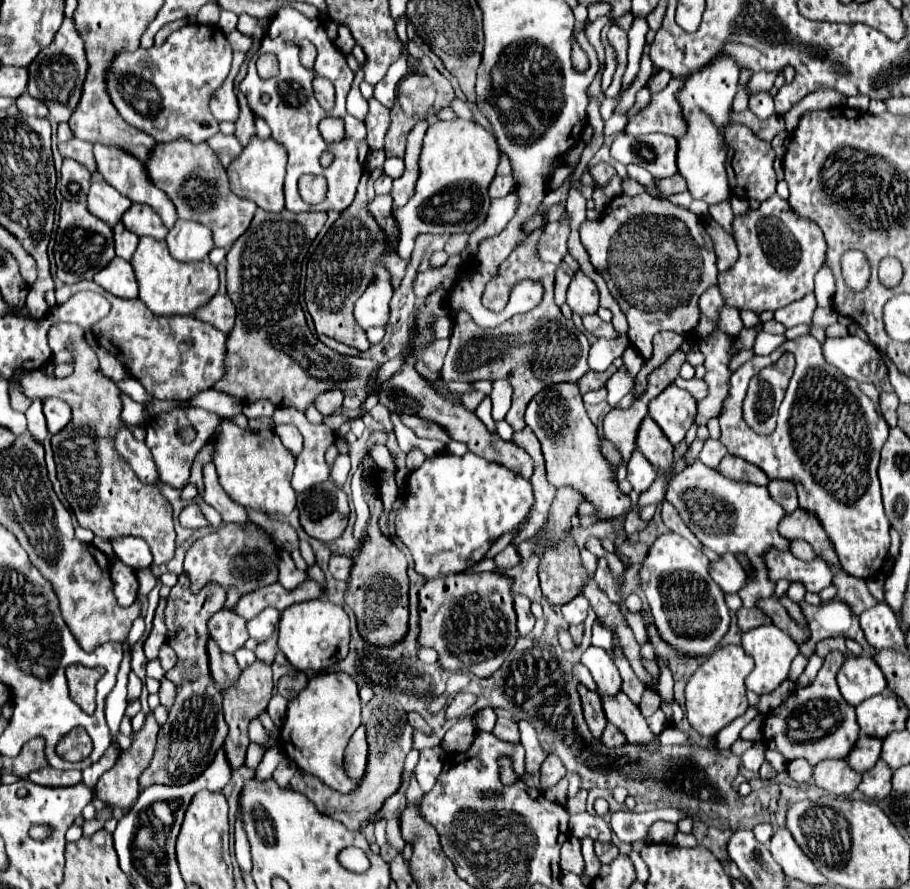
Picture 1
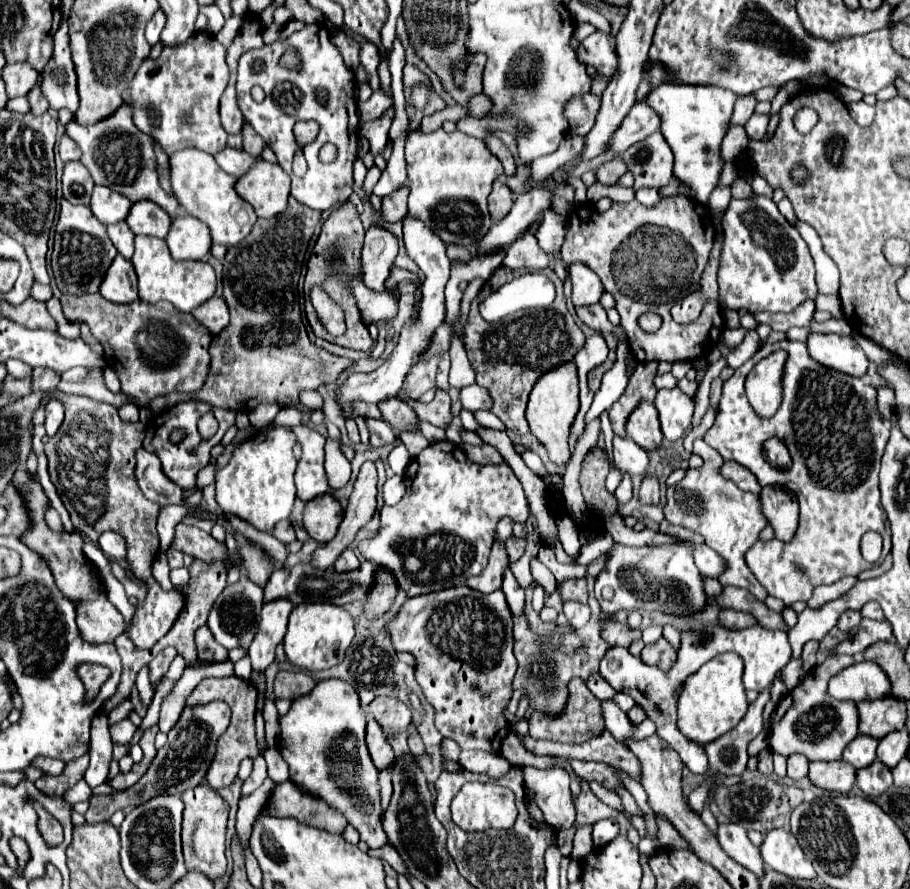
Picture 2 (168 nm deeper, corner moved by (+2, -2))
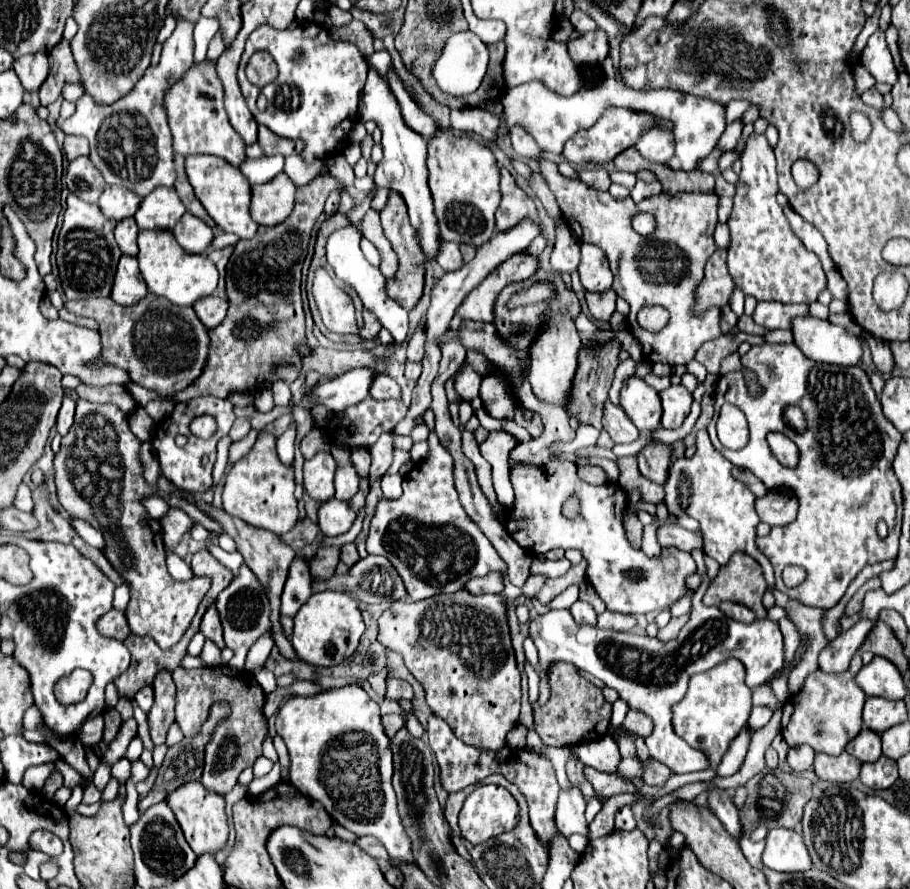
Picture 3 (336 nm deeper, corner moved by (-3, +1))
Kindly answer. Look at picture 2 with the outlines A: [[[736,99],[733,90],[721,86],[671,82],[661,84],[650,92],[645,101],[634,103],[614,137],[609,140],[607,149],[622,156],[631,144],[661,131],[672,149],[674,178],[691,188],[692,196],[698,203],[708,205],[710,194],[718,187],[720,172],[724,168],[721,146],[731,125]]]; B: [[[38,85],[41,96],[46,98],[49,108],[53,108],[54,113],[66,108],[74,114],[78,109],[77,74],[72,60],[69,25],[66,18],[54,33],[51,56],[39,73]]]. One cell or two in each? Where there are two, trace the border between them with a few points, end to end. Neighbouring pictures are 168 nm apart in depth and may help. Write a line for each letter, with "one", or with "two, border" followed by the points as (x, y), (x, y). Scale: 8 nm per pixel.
A: two, border (644, 101), (647, 101), (660, 117), (661, 130)
B: one

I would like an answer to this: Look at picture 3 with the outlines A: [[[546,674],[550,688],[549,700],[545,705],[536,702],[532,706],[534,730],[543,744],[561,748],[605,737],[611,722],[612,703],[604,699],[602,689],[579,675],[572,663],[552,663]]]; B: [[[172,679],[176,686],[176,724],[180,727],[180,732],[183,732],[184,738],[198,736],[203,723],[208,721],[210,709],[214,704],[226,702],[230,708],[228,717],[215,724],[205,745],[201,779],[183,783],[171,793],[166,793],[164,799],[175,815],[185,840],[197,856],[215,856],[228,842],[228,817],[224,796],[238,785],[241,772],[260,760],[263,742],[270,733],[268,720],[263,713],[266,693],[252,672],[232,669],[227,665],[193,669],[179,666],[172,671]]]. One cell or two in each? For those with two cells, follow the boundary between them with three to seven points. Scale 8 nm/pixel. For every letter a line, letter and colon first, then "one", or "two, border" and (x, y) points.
A: one
B: two, border (200, 779), (201, 784), (205, 788), (223, 796)

